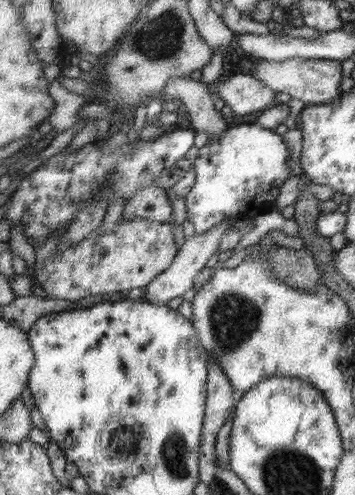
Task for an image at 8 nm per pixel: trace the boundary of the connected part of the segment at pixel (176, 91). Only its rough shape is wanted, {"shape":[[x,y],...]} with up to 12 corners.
{"shape":[[171,78],[163,98],[180,99],[195,132],[219,139],[231,121],[206,84]]}

